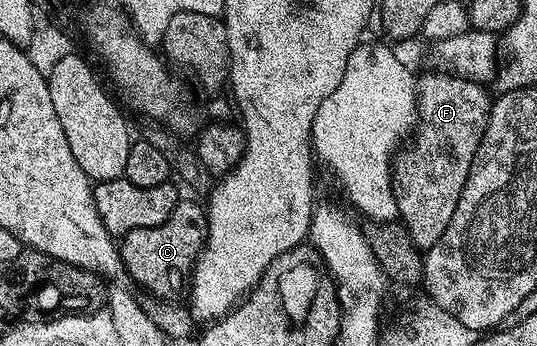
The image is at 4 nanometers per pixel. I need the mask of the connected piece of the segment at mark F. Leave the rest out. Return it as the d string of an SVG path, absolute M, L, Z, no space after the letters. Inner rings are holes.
M435 69L432 75L418 80L417 122L409 142L394 156L391 192L398 218L420 249L437 245L437 241L445 237L449 221L453 221L457 201L461 201L473 157L481 145L491 116L493 95L487 89L482 83L462 79L460 75L443 69Z

